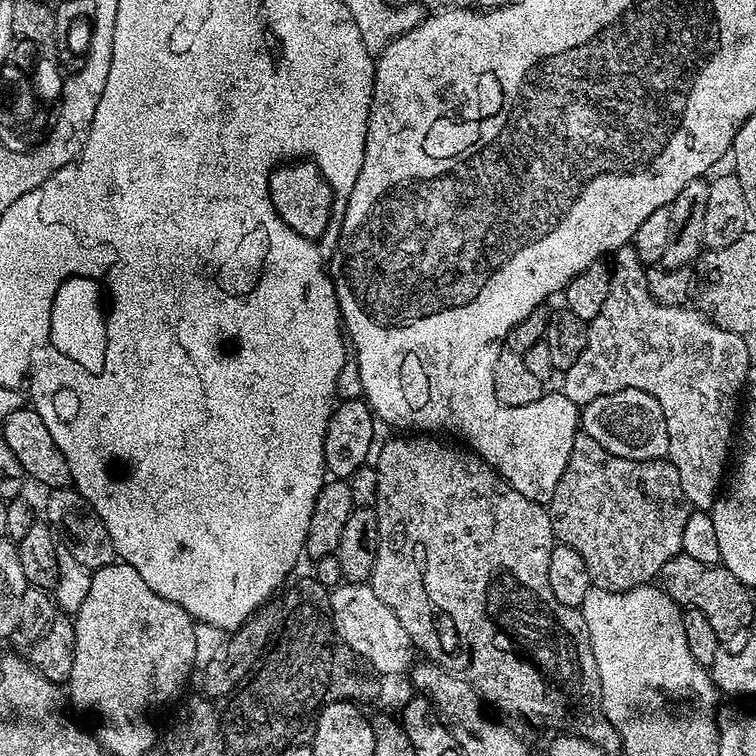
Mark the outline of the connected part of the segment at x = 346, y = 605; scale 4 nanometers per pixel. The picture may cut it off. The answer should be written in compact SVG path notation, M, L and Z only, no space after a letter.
M340 583L337 588L331 589L328 611L331 615L332 627L336 629L340 641L355 652L373 673L381 677L384 675L395 678L413 665L414 645L410 634L406 634L402 622L394 618L394 612L390 610L390 606L386 606L386 602L382 602L382 598L374 594L371 583Z

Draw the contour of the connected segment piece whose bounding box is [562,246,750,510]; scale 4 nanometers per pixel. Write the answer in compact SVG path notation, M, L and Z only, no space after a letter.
M620 248L614 253L614 260L610 294L606 294L602 310L588 324L586 350L582 350L582 354L578 354L578 362L563 373L562 395L577 406L594 402L594 398L602 394L614 394L627 388L637 388L653 396L664 411L668 435L667 459L678 470L684 497L693 509L711 509L722 492L724 463L728 460L728 447L732 444L732 419L738 416L738 405L746 388L750 367L749 341L714 326L695 307L671 308L658 303L646 286L646 265L638 258L635 248Z

